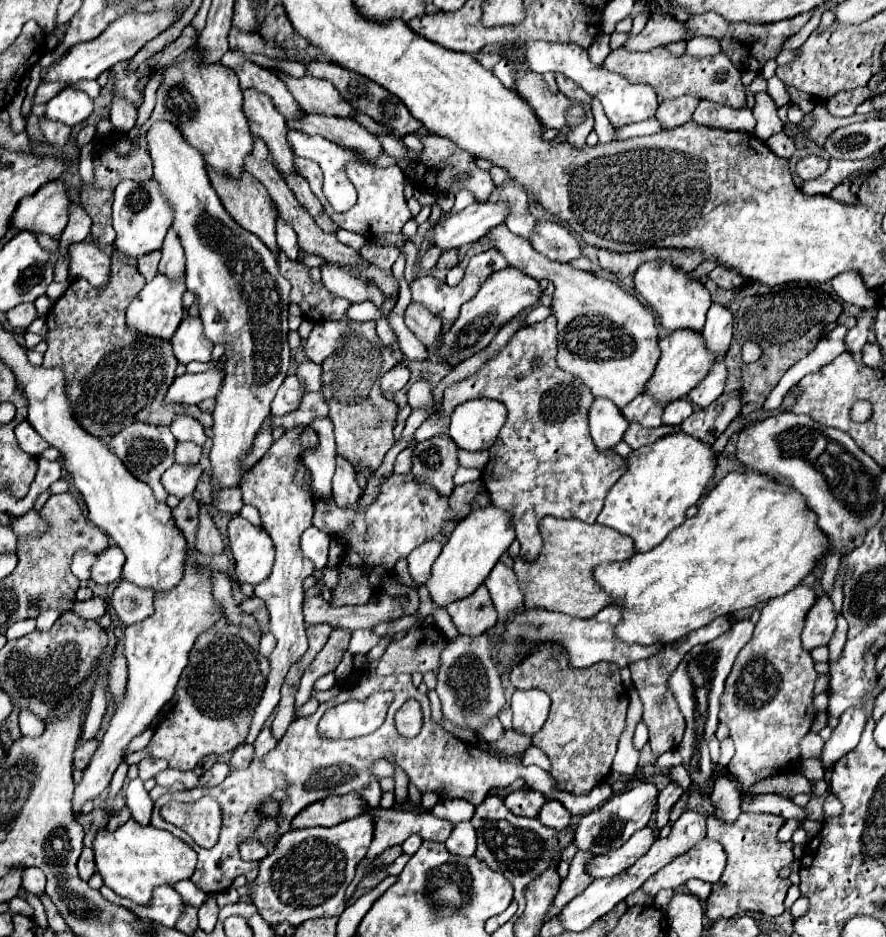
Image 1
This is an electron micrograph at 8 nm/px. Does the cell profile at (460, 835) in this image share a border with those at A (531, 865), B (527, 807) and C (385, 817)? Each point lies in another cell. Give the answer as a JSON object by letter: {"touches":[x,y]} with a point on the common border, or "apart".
{"A":{"touches":[476,836]},"B":"apart","C":{"touches":[449,834]}}

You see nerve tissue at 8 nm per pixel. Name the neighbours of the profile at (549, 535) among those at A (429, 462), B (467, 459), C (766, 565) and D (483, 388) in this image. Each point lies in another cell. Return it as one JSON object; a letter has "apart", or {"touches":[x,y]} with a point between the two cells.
{"A":"apart","B":"apart","C":{"touches":[597,582]},"D":{"touches":[541,534]}}

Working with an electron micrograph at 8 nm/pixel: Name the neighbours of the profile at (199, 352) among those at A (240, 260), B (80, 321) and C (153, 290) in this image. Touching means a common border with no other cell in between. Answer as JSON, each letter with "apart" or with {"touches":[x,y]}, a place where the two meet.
{"A":{"touches":[204,331]},"B":{"touches":[173,352]},"C":{"touches":[177,327]}}

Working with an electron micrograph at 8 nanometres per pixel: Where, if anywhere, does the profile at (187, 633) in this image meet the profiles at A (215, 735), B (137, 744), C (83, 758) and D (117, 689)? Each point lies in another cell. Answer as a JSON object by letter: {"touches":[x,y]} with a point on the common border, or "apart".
{"A":{"touches":[191,648]},"B":{"touches":[135,737]},"C":{"touches":[92,757]},"D":{"touches":[126,668]}}

